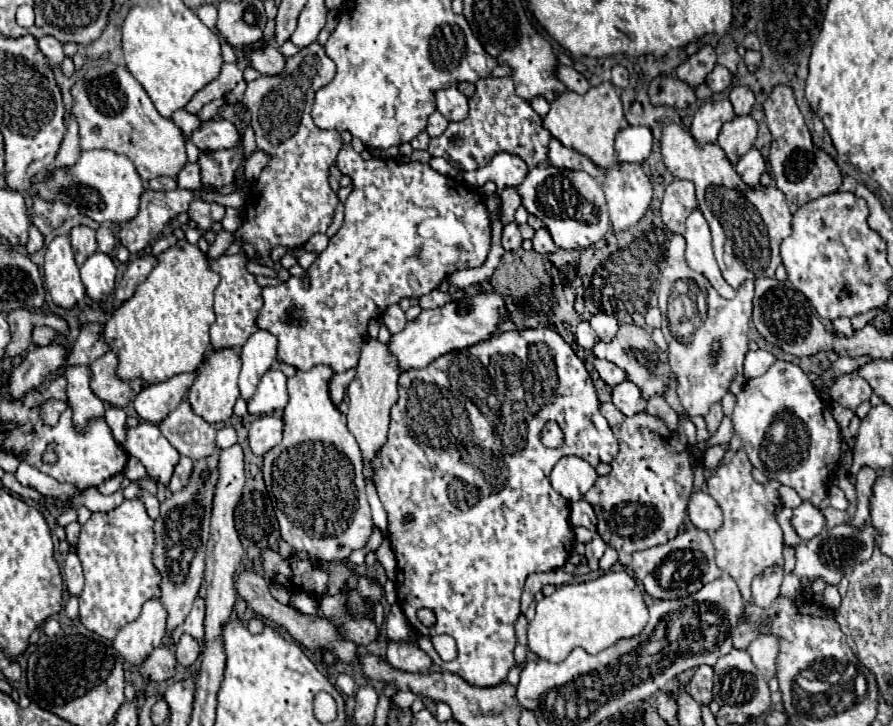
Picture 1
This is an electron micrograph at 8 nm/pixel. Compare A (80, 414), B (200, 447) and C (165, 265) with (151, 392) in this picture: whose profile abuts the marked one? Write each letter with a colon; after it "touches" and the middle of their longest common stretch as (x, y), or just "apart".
A: apart
B: touches (171, 411)
C: touches (170, 377)

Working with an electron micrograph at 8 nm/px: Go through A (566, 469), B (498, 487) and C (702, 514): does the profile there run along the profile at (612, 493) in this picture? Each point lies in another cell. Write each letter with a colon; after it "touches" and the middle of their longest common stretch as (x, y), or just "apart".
A: touches (592, 486)
B: touches (612, 432)
C: touches (686, 506)

